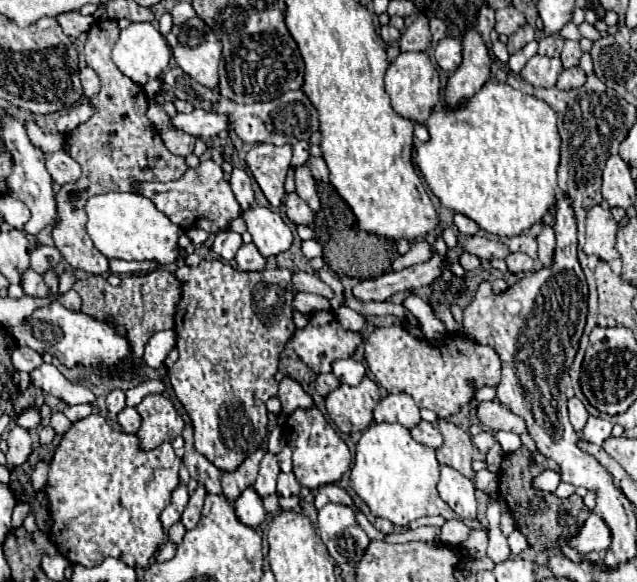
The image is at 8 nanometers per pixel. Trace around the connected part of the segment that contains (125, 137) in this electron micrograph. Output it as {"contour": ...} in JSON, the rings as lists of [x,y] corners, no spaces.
{"contour":[[[97,20],[89,30],[89,38],[85,42],[85,60],[101,78],[101,92],[89,98],[89,104],[95,108],[95,114],[71,130],[65,136],[65,152],[81,164],[81,178],[75,184],[65,184],[55,194],[57,202],[57,226],[53,226],[51,236],[55,248],[61,256],[79,270],[89,274],[109,272],[107,258],[93,246],[91,238],[85,232],[85,202],[95,194],[105,192],[137,192],[137,182],[171,182],[185,174],[189,168],[185,158],[171,154],[159,132],[153,128],[149,118],[145,116],[147,98],[139,84],[121,74],[121,70],[111,60],[111,48],[119,38],[117,20]]]}

